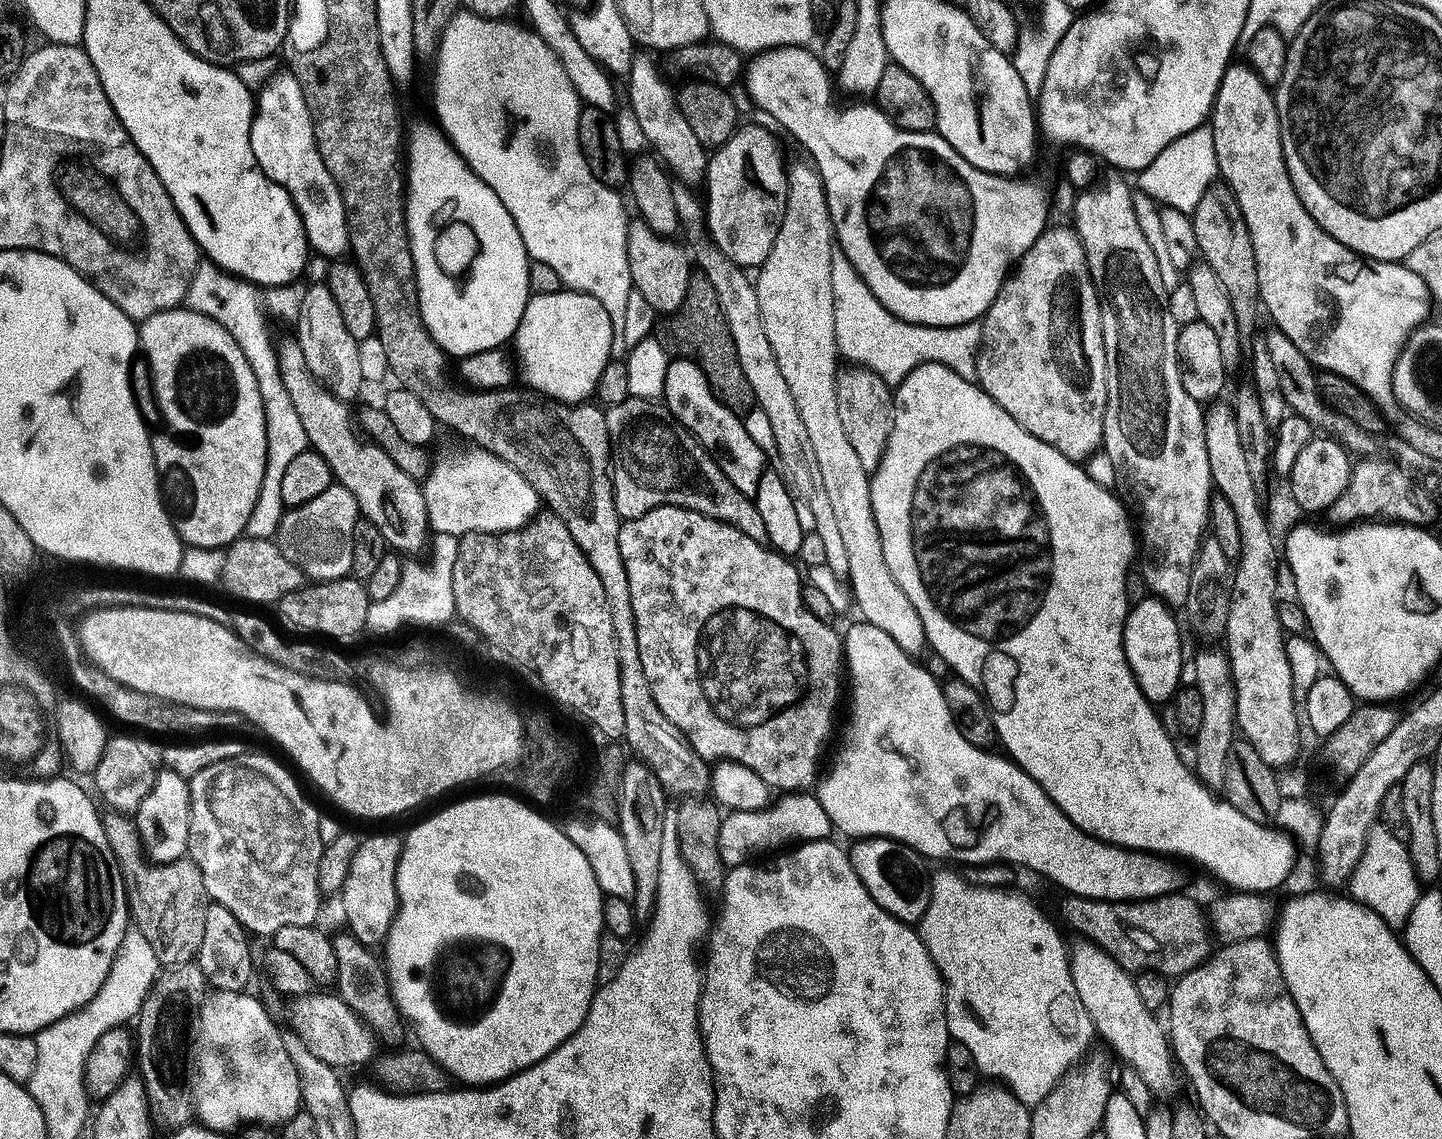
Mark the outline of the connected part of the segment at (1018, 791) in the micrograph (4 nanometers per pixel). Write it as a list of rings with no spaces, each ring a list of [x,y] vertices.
[[[859,622],[849,630],[848,636],[843,637],[844,658],[846,661],[846,676],[852,680],[852,713],[848,716],[848,729],[844,732],[844,745],[832,764],[832,773],[825,775],[818,784],[818,797],[835,831],[844,836],[853,836],[853,841],[873,840],[874,838],[886,838],[897,840],[906,846],[919,852],[921,856],[932,860],[953,860],[956,864],[1013,864],[1016,868],[1029,868],[1040,876],[1045,876],[1052,884],[1057,884],[1068,896],[1077,896],[1083,900],[1101,900],[1102,902],[1114,902],[1115,904],[1130,904],[1137,900],[1156,900],[1160,896],[1170,896],[1181,891],[1184,884],[1184,876],[1175,868],[1173,861],[1168,858],[1153,856],[1146,852],[1132,852],[1128,848],[1120,848],[1117,844],[1108,844],[1104,840],[1094,838],[1086,834],[1056,805],[1055,802],[1034,782],[1034,778],[1027,776],[1019,766],[1012,763],[1011,759],[1003,755],[995,756],[995,751],[975,748],[958,734],[958,726],[954,726],[954,718],[950,714],[950,706],[946,706],[944,689],[941,681],[935,680],[926,669],[913,657],[908,656],[886,634],[886,630],[878,630],[878,626],[867,622]]]

